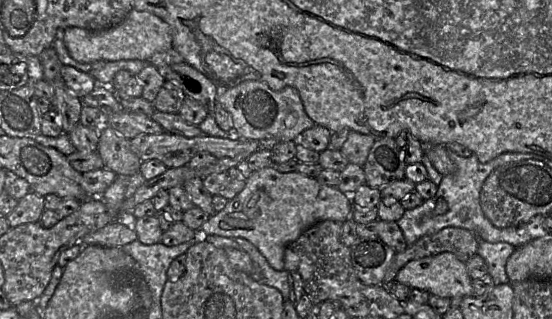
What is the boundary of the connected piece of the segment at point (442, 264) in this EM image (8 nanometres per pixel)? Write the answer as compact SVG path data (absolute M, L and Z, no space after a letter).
M450 252L411 260L398 272L395 282L440 297L473 296L465 262Z

